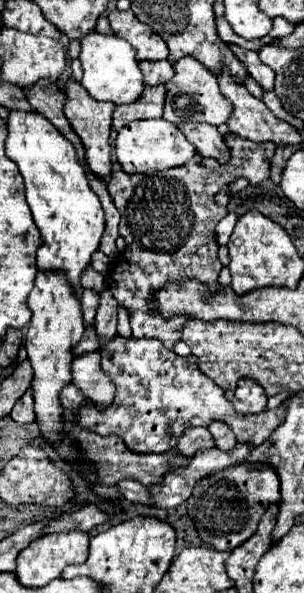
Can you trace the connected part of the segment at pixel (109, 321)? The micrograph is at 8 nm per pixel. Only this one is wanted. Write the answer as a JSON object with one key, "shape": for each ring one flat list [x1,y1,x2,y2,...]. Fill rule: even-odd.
{"shape":[[110,289,100,291,100,305,96,311,96,331,102,337,100,347,104,347,108,339,116,335,116,309,118,301,114,299,114,295,110,295]]}

